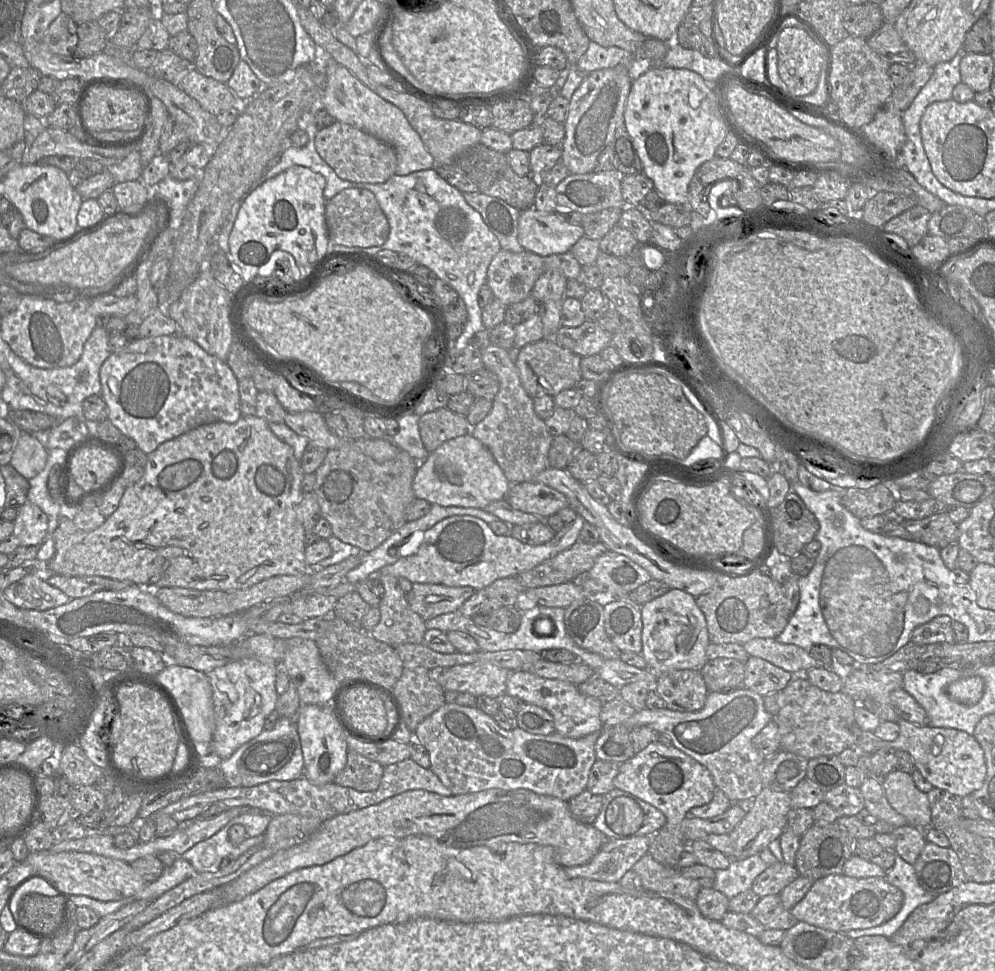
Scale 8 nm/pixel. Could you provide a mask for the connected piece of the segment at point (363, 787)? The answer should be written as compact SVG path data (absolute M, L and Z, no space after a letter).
M348 749L346 765L336 775L333 783L361 792L374 791L380 785L383 770L384 767L377 761Z

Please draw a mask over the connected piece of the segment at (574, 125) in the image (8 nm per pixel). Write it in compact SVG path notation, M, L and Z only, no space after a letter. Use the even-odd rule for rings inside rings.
M627 66L596 70L587 75L569 100L565 121L565 137L561 145L561 162L572 174L593 172L604 148L610 144L616 128L623 122L623 114L632 78Z

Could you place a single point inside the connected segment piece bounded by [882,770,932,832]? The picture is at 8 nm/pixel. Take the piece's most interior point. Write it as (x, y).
(901, 792)

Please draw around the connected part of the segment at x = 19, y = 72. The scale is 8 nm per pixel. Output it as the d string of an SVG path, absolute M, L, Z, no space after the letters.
M11 67L1 89L6 97L23 103L38 88L42 75L35 68Z

